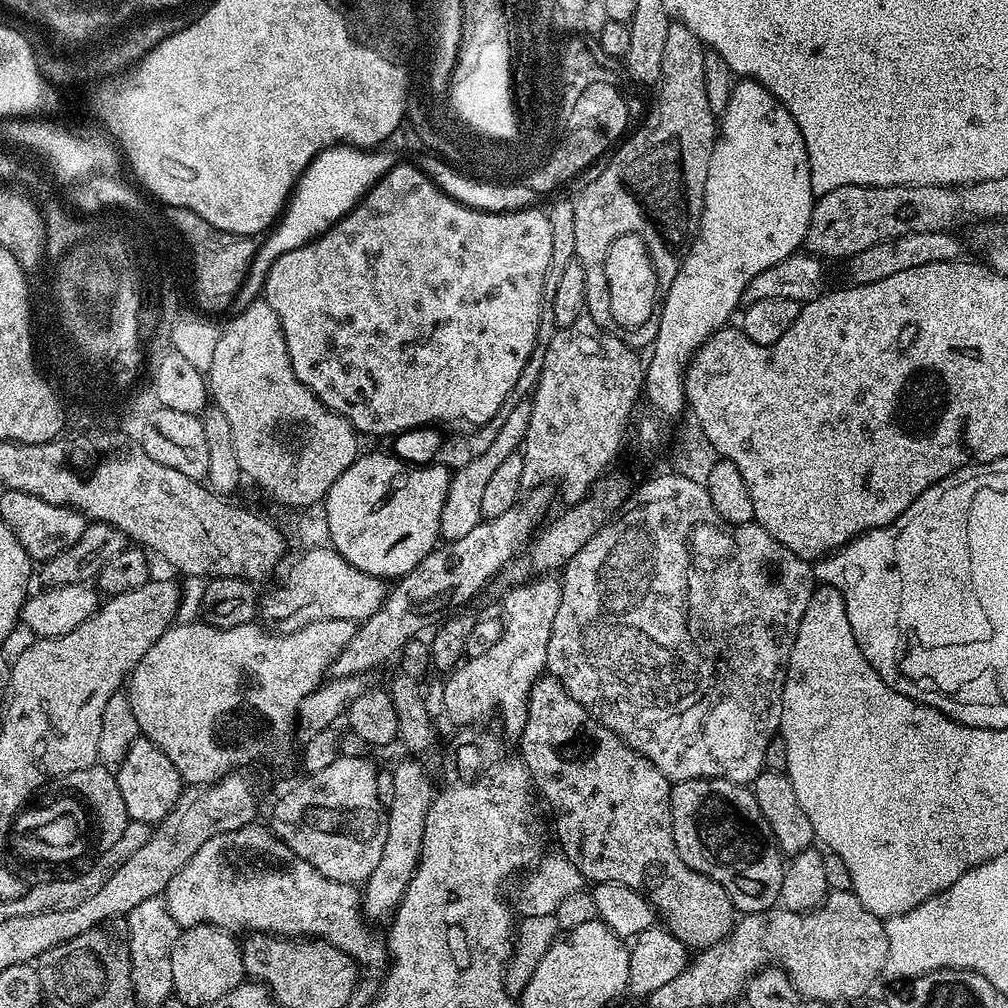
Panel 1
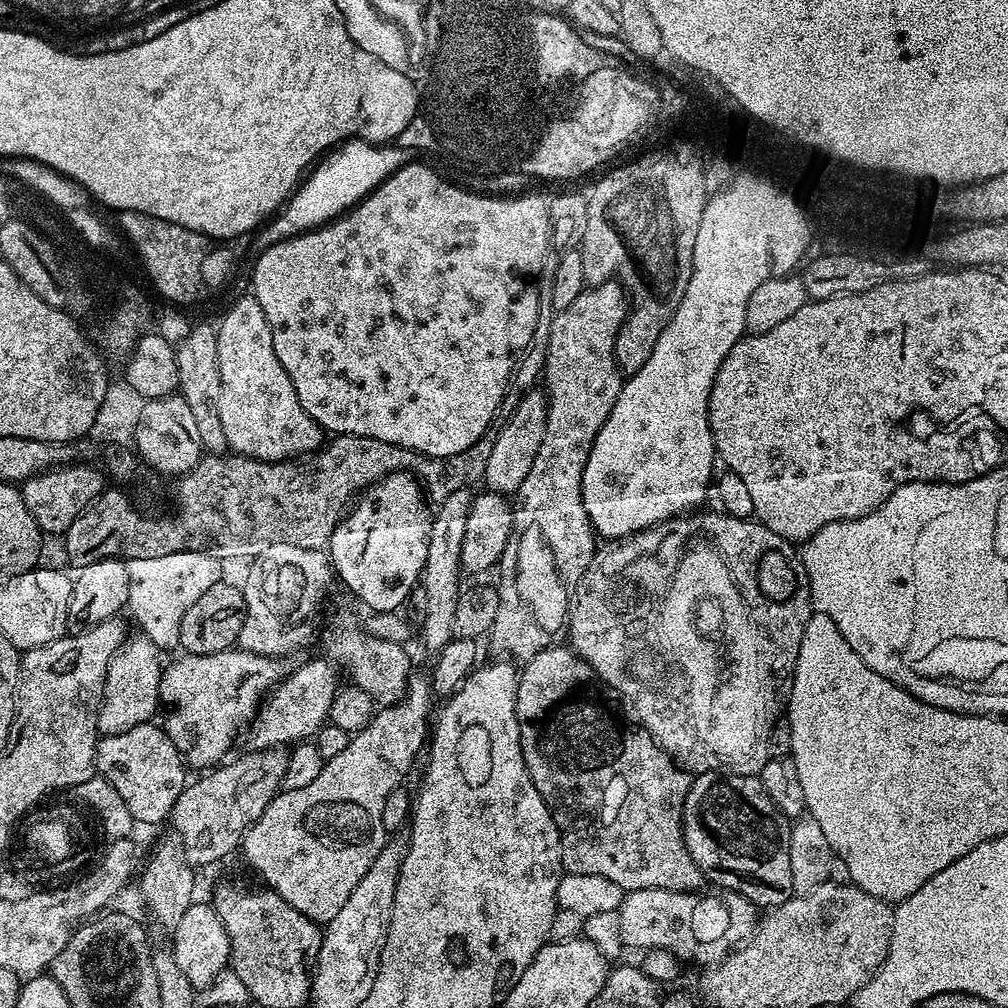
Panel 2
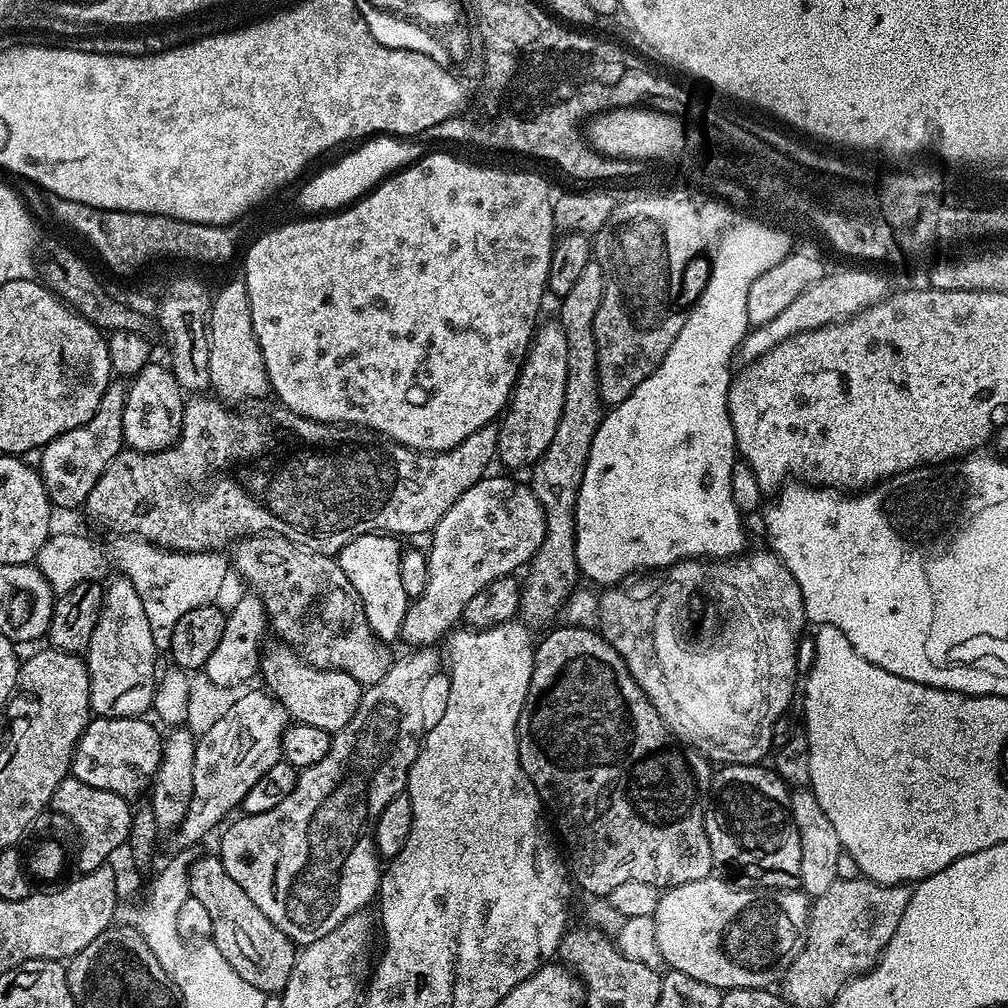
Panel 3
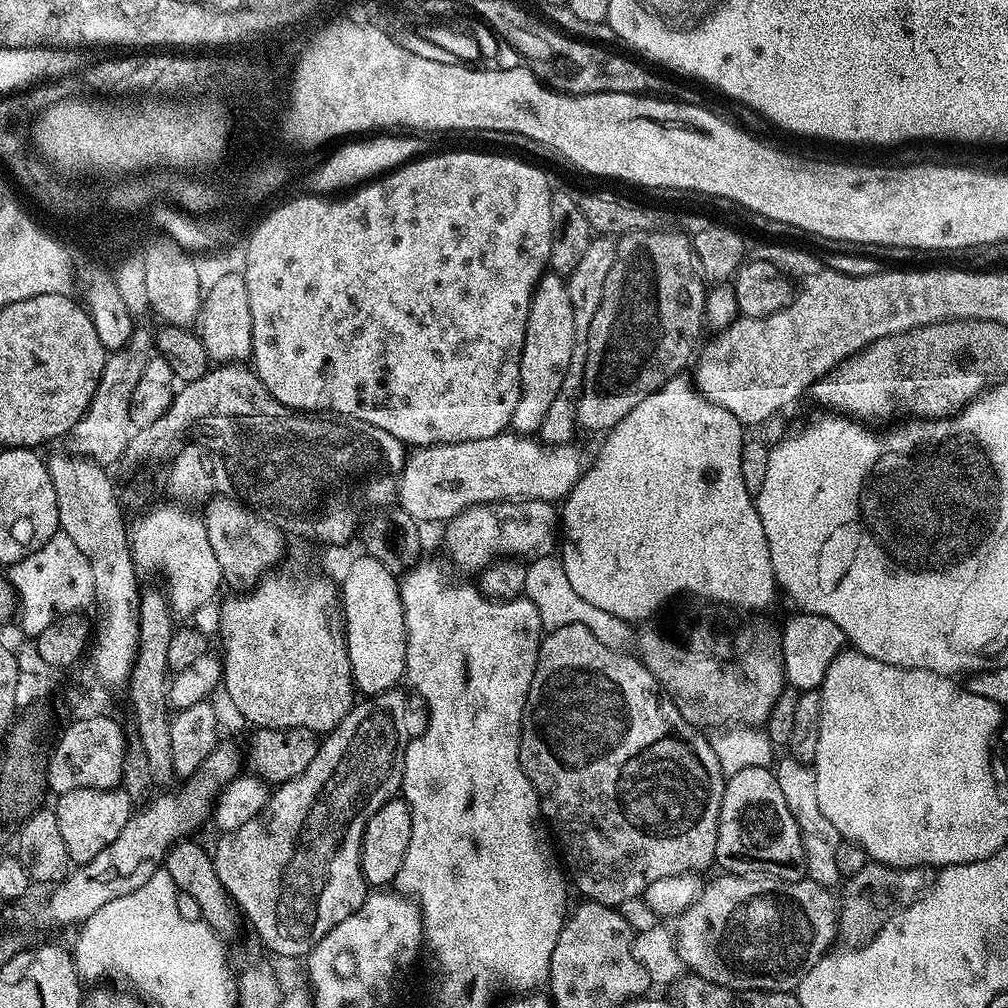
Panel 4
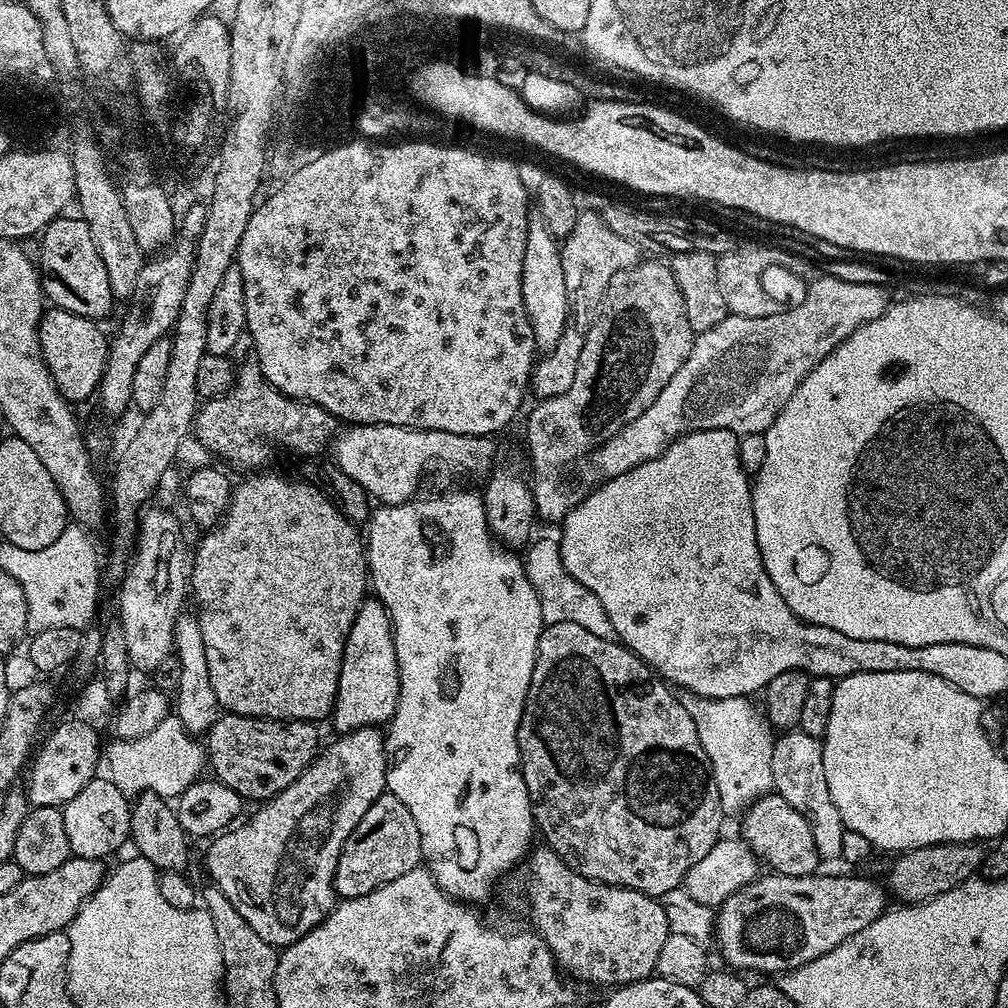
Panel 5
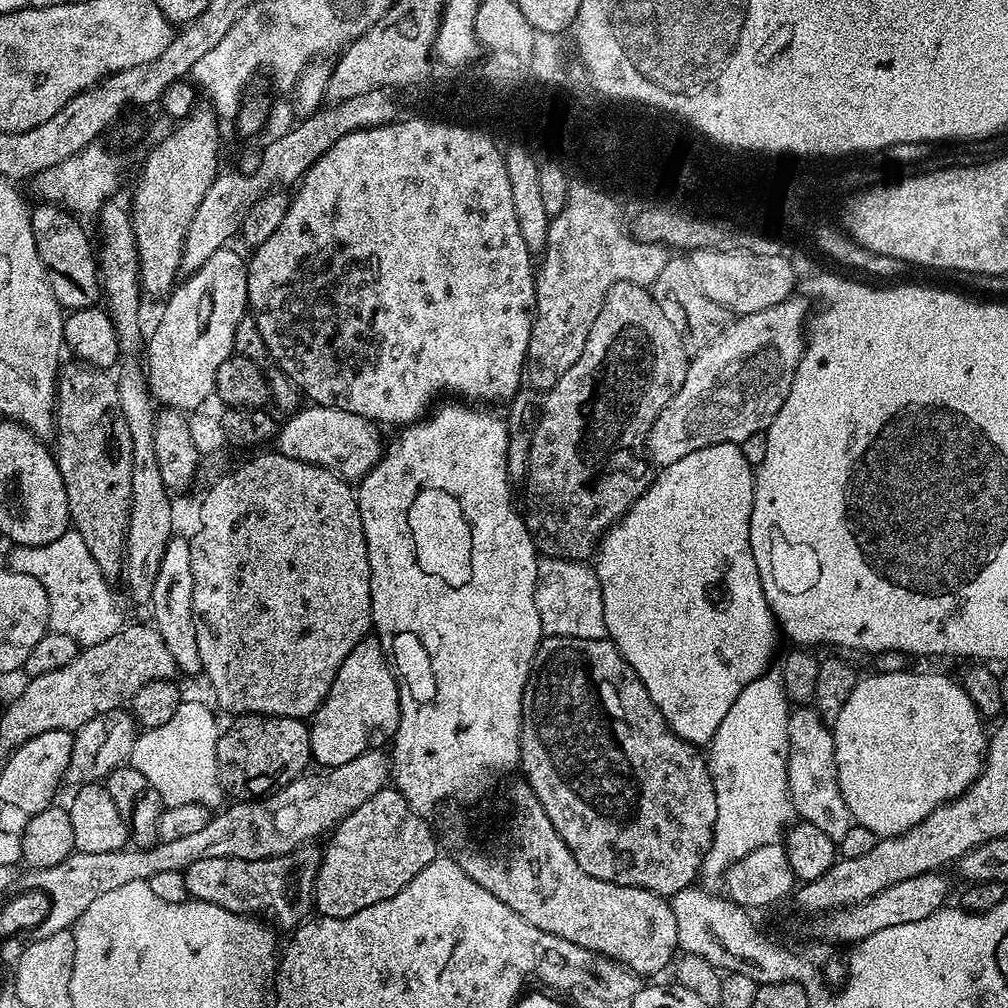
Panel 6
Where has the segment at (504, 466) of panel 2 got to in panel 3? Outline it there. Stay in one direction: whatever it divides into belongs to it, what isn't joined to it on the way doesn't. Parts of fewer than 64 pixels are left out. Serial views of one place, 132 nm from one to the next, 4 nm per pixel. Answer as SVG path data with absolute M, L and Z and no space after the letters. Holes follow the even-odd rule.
M559 319L546 320L532 334L532 342L524 356L524 363L516 375L512 399L509 400L498 424L498 460L508 468L527 469L535 464L546 446L550 446L550 438L554 438L554 430L558 430L558 418L562 418L562 402L568 377L568 339Z

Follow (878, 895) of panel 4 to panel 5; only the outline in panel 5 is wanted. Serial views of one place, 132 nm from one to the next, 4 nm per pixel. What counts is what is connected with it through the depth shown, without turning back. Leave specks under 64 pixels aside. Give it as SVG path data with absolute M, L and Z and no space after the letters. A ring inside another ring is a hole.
M983 843L970 844L935 844L925 848L916 848L895 857L892 869L888 872L886 888L889 893L897 896L901 905L920 904L923 900L933 900L946 890L959 884L965 884L979 873L984 862L986 848Z

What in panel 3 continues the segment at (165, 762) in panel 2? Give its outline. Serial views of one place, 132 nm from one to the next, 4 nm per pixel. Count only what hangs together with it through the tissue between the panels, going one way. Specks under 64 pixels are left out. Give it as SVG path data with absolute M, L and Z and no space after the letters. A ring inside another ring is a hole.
M96 716L89 719L72 755L71 779L110 790L125 798L149 791L162 758L162 732L148 718L138 716Z

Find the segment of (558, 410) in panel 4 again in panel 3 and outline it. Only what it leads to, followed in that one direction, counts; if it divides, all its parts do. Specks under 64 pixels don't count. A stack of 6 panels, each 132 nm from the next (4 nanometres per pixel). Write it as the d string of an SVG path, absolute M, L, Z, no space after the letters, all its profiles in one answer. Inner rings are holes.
M590 263L582 270L578 282L559 301L558 319L568 339L568 377L562 402L562 418L558 418L558 430L550 438L550 446L531 465L530 487L545 515L545 537L538 546L522 576L520 611L529 625L548 624L564 607L564 601L577 587L576 567L576 503L582 486L582 474L590 454L590 442L602 419L602 401L596 376L596 343L594 342L594 318L604 303L604 275L602 266Z

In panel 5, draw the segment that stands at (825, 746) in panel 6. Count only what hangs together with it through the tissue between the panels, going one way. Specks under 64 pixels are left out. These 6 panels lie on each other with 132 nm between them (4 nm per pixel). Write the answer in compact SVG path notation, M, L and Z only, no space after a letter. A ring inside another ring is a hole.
M784 730L772 741L773 776L775 795L781 796L810 826L814 834L814 846L821 861L840 860L842 854L842 834L846 831L838 808L830 798L830 786L826 786L826 766L824 765L824 746L817 737L799 730Z

